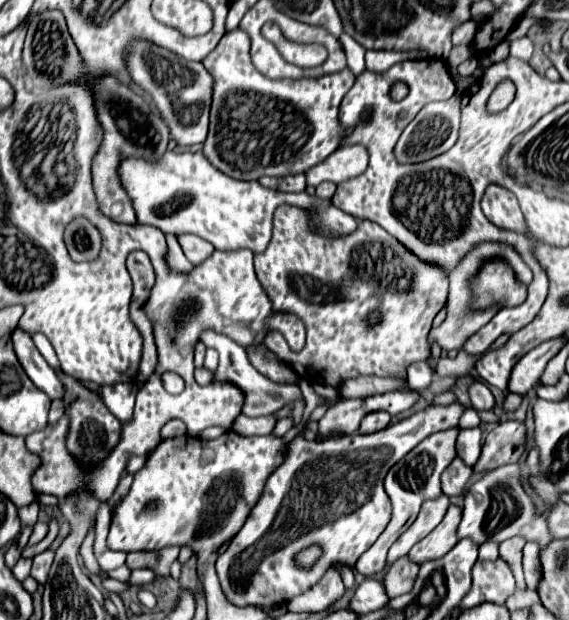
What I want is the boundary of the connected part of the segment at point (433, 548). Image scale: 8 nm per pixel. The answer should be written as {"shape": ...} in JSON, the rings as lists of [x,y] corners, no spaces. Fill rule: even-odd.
{"shape":[[[449,506],[449,512],[445,514],[445,520],[441,520],[441,524],[437,524],[437,528],[433,532],[429,532],[429,536],[425,536],[425,540],[419,540],[411,550],[409,550],[409,560],[423,564],[427,560],[437,560],[441,556],[445,556],[455,544],[457,544],[457,524],[461,522],[461,508],[459,506]]]}

